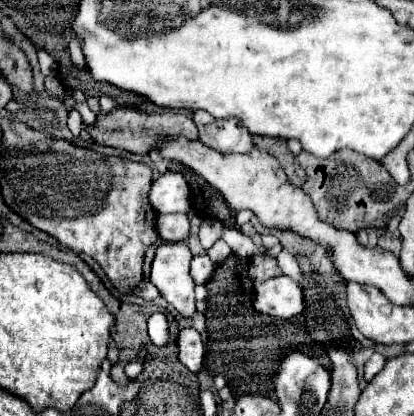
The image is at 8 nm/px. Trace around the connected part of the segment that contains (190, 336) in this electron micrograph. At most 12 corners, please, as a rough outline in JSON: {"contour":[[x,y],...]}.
{"contour":[[195,329],[177,337],[179,361],[193,373],[203,369],[205,345]]}

